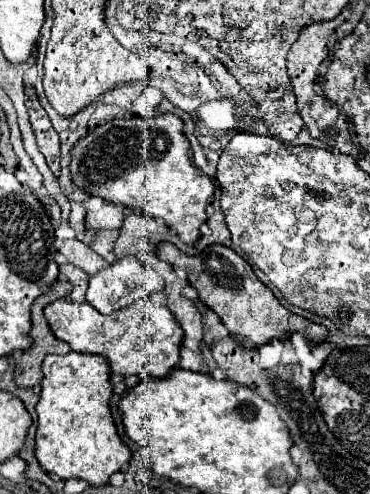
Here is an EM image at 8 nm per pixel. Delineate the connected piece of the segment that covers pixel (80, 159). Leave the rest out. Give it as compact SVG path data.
M171 113L159 115L155 119L143 119L139 115L121 117L115 121L109 121L105 125L99 125L95 131L87 133L87 137L79 139L73 149L71 159L71 177L73 183L109 203L121 203L131 209L141 209L149 217L159 217L167 223L167 227L173 227L179 235L179 239L187 245L195 245L199 239L199 227L207 221L207 205L213 197L213 181L195 167L193 163L193 151L183 135L183 121Z

